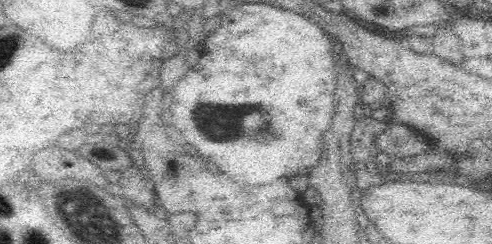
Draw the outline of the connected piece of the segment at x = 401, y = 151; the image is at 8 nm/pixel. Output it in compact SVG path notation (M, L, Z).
M394 123L375 136L375 145L379 152L395 158L421 155L430 150L425 135L419 135L411 127Z

